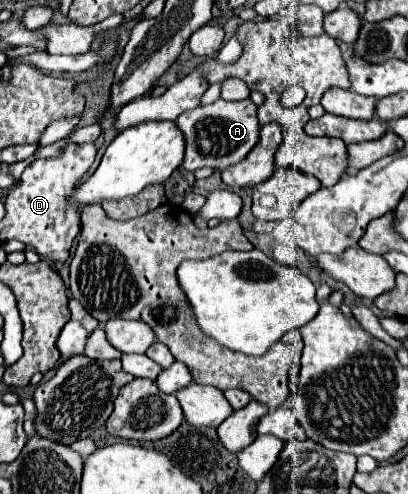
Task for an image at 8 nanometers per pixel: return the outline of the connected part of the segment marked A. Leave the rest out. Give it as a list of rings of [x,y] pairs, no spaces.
[[[218,99],[210,105],[182,113],[174,123],[184,133],[186,139],[186,151],[180,165],[186,171],[196,171],[202,167],[224,171],[226,167],[244,161],[246,155],[258,143],[258,133],[260,133],[260,125],[256,119],[256,105],[250,99],[244,101]]]

